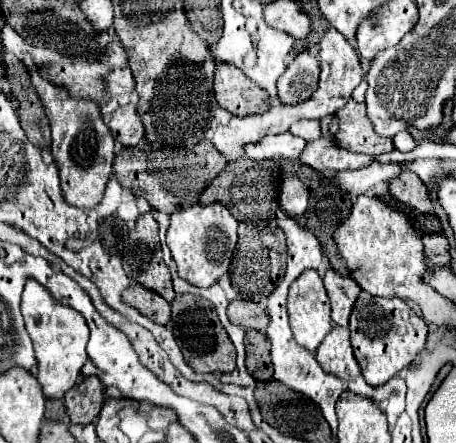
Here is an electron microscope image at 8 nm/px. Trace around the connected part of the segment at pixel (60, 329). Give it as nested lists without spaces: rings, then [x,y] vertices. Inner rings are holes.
[[[27,279],[23,297],[21,297],[21,315],[25,319],[27,333],[33,341],[35,357],[37,357],[37,379],[43,387],[45,397],[61,399],[65,391],[69,391],[77,377],[81,375],[81,367],[87,361],[87,339],[89,339],[89,327],[85,323],[85,317],[79,311],[73,311],[71,307],[65,307],[65,303],[59,303],[41,287],[41,283],[35,283],[35,279]]]

